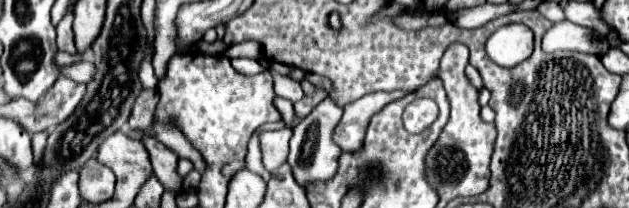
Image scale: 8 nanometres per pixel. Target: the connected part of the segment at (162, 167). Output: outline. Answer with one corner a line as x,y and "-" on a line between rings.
144,134
142,144
146,146
150,160
152,160
154,174
158,176
160,182
164,182
164,188
180,192
182,190
182,178
176,172
178,156
172,150
168,150
162,142
158,142
152,134

